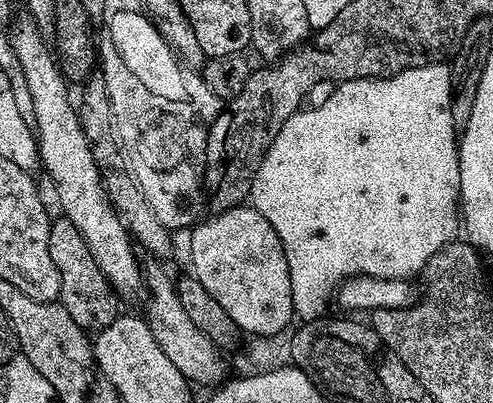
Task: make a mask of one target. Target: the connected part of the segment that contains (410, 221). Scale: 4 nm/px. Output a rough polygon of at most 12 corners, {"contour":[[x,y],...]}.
{"contour":[[448,63],[343,80],[251,206],[296,319],[459,236]]}

